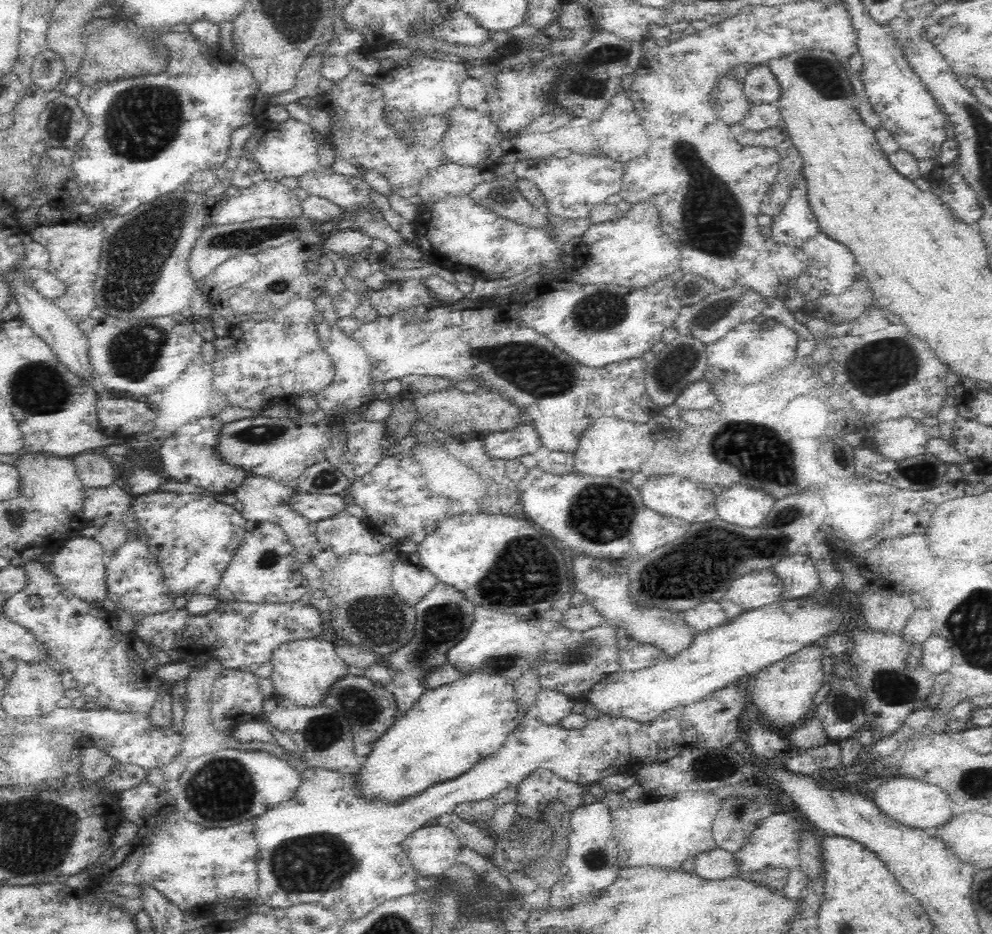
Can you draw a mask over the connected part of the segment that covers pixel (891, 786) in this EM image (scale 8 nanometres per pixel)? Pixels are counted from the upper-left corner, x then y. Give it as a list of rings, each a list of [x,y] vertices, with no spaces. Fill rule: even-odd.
[[[882,776],[878,784],[867,784],[867,786],[874,792],[872,801],[880,811],[904,826],[922,828],[922,830],[930,828],[932,832],[932,828],[936,830],[938,826],[944,826],[954,816],[954,804],[950,796],[939,786],[912,778],[893,778],[892,776]]]

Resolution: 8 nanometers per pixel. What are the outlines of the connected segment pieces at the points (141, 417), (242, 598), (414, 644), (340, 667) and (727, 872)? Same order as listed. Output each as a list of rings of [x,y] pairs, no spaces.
[[[102,391],[96,406],[102,433],[130,436],[147,433],[154,428],[156,412],[146,402],[112,398],[108,391]]]
[[[247,521],[247,530],[243,542],[221,574],[213,602],[286,604],[301,601],[309,592],[304,561],[298,559],[284,529],[273,522]]]
[[[437,582],[432,590],[413,608],[416,610],[416,622],[413,635],[398,650],[386,655],[386,664],[393,670],[391,691],[398,703],[398,715],[410,710],[410,707],[426,692],[426,676],[436,668],[448,664],[448,652],[466,638],[473,622],[474,604],[448,583]]]
[[[324,636],[296,640],[280,646],[272,654],[272,663],[274,663],[274,668],[268,680],[272,682],[273,692],[289,698],[298,706],[316,708],[316,706],[324,705],[330,688],[342,680],[344,676],[350,674],[349,665],[351,662],[346,662],[336,653],[334,639]]]
[[[716,848],[698,854],[696,856],[696,866],[694,872],[706,880],[722,880],[722,878],[732,878],[740,874],[739,862],[733,852]]]

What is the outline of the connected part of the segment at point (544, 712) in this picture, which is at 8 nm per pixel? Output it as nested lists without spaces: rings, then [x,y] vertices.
[[[540,690],[533,713],[547,725],[559,725],[563,718],[577,708],[577,701],[555,690]]]

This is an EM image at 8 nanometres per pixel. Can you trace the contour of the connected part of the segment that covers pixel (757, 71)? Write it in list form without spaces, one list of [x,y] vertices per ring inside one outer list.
[[[769,64],[753,65],[744,74],[744,94],[755,105],[777,104],[782,98],[782,85]]]

